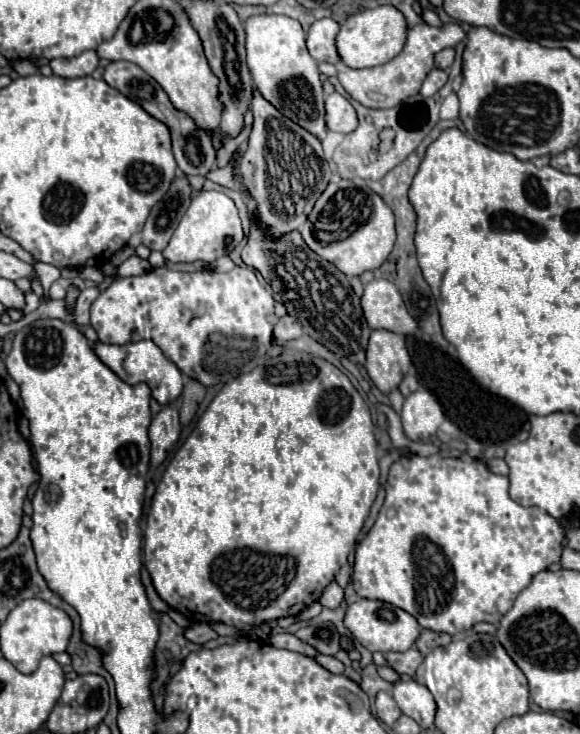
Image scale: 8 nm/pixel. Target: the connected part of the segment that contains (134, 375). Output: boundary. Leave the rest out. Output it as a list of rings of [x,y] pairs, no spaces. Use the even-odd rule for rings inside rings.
[[[139,340],[133,344],[125,344],[125,346],[113,346],[113,344],[97,344],[95,346],[97,356],[101,358],[103,364],[107,364],[123,382],[145,382],[151,388],[153,398],[161,404],[167,406],[169,402],[175,402],[181,392],[183,392],[183,374],[179,372],[179,368],[169,362],[163,352],[151,342],[151,340]]]

